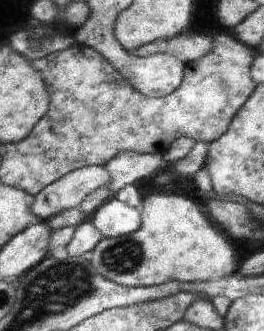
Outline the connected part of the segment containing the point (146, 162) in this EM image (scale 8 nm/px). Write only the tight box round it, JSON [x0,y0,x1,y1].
[104,153,166,197]

